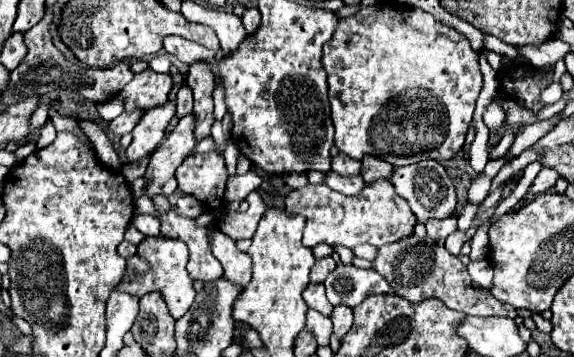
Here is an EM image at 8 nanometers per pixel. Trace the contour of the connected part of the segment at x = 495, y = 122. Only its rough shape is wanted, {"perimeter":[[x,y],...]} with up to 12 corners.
{"perimeter":[[496,103],[484,111],[484,123],[492,133],[504,125],[504,111]]}

